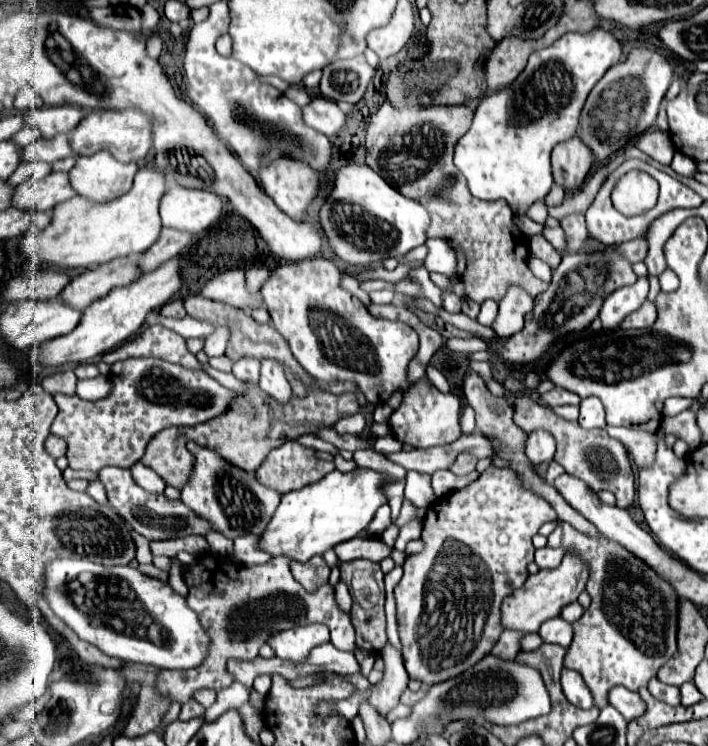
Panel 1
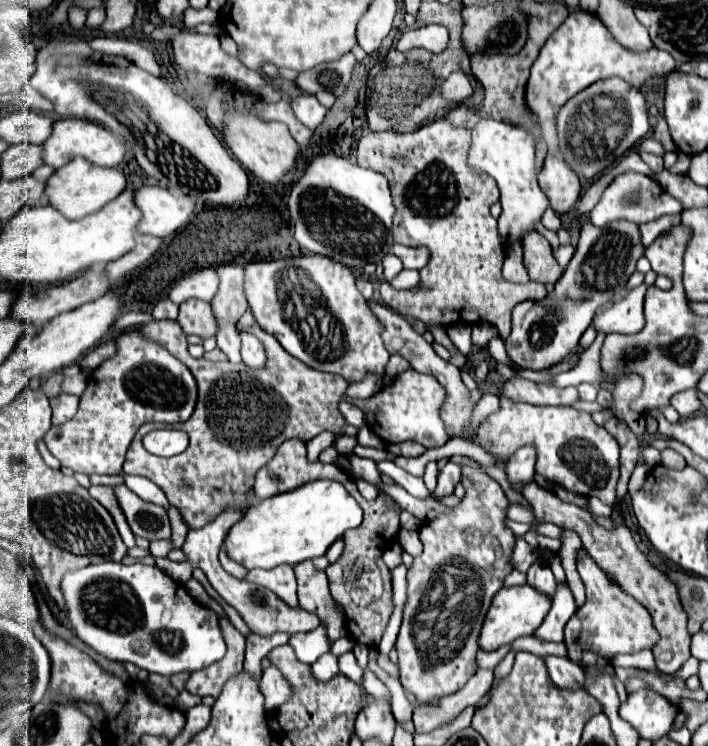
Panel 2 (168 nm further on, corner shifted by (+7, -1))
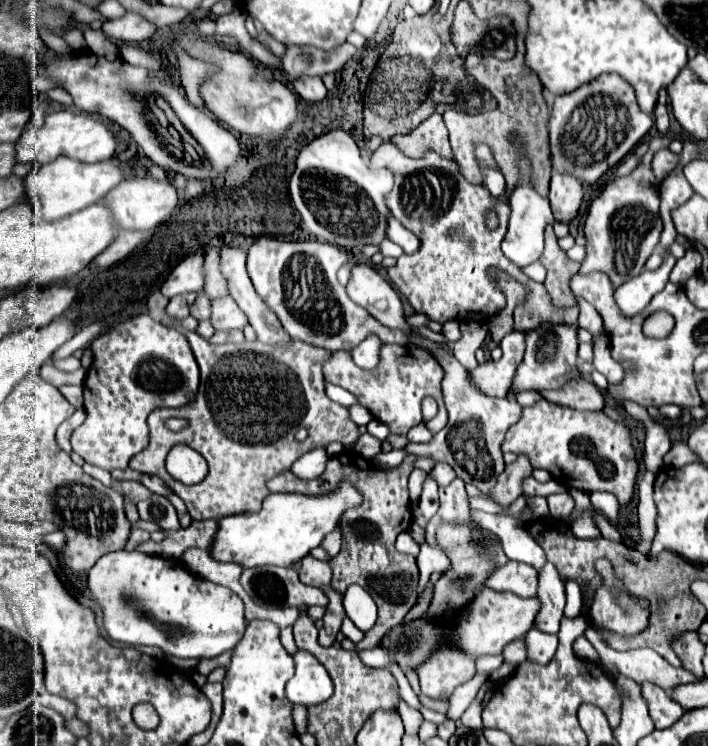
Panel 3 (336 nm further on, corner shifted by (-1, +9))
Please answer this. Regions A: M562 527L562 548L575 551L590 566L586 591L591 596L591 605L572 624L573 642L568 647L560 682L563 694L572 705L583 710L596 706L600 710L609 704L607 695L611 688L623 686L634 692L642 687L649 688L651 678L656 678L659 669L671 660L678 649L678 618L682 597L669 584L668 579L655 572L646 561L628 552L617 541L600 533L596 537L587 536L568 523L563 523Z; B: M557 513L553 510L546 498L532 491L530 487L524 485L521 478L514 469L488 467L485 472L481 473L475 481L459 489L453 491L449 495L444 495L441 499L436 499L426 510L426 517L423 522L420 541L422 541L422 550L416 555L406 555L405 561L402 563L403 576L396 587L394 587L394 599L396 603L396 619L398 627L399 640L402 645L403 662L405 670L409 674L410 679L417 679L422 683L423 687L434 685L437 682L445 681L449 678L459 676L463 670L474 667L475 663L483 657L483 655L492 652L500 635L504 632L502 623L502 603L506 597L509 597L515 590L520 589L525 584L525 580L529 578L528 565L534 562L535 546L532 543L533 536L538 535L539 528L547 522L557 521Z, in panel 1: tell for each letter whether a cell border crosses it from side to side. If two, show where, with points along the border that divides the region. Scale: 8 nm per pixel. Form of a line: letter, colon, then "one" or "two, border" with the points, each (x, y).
A: two, border (564, 668), (572, 668), (580, 676), (590, 691), (596, 705)
B: one

